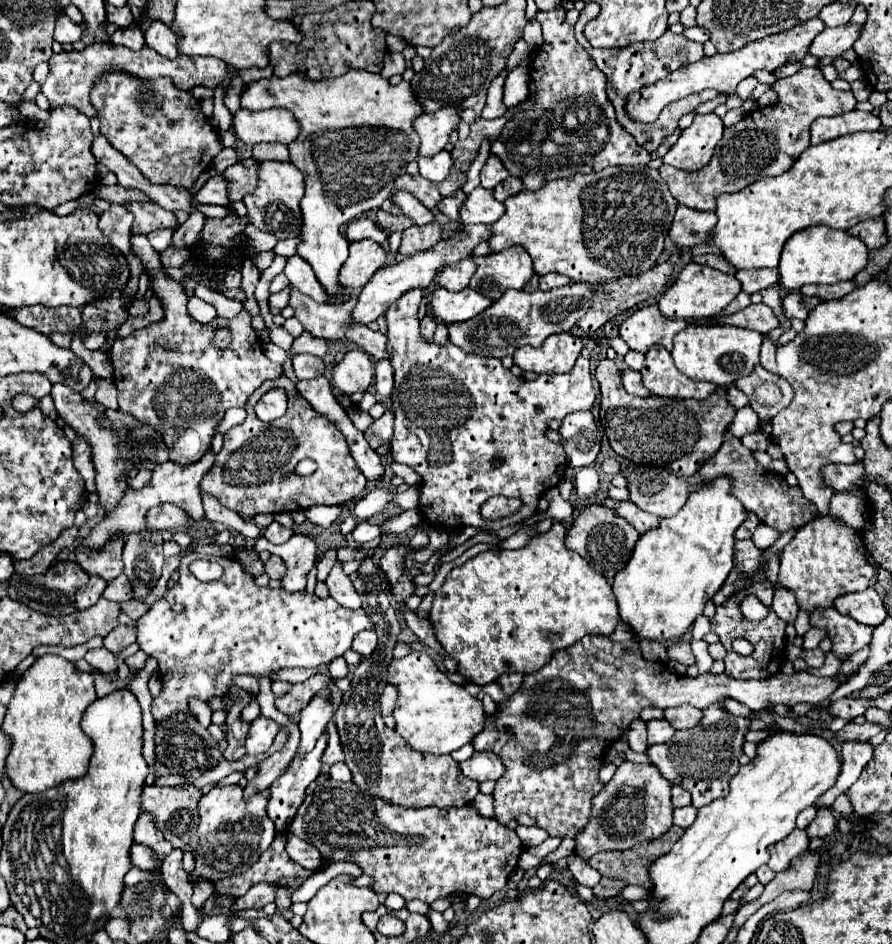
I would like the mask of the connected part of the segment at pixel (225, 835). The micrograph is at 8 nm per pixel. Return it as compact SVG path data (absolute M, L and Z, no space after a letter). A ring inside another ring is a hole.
M238 785L214 787L210 793L202 795L198 803L198 815L198 831L188 843L196 861L196 869L192 871L194 881L214 881L244 873L258 861L262 851L268 849L276 837L274 825L270 825L270 819L266 817L266 795L250 797L250 801L244 801L242 789Z

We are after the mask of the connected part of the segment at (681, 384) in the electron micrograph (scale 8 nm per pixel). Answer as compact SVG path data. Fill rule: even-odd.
M654 345L646 353L644 369L640 373L642 373L642 381L644 381L646 389L652 395L660 395L660 397L706 399L710 393L714 393L718 389L718 385L714 385L714 383L694 381L694 379L682 375L676 369L670 351L662 349L662 345Z

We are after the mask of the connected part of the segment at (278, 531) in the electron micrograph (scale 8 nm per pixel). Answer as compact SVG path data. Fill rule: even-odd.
M272 521L266 529L264 529L264 537L270 541L270 543L286 543L290 537L292 537L292 529L286 529L284 525L280 525L278 521Z

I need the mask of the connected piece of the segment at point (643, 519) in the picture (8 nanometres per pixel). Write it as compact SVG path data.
M614 501L614 507L612 507L618 515L622 515L626 521L630 521L638 533L644 533L646 529L652 529L658 525L658 517L654 517L652 513L646 513L646 511L640 511L638 507L632 505L632 501Z

